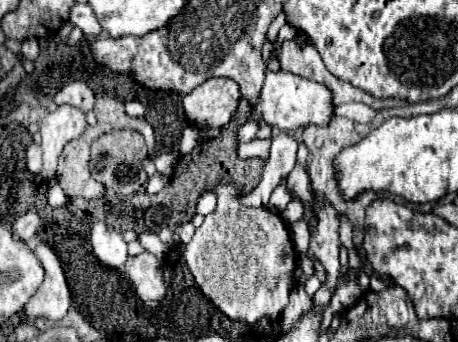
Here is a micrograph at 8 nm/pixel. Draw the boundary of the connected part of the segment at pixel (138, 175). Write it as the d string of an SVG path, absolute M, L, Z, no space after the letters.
M116 130L102 134L92 144L92 158L90 158L92 176L96 176L96 180L100 180L106 186L106 190L116 194L128 196L136 192L146 192L148 174L142 170L142 156L148 156L148 152L140 134L132 130Z

